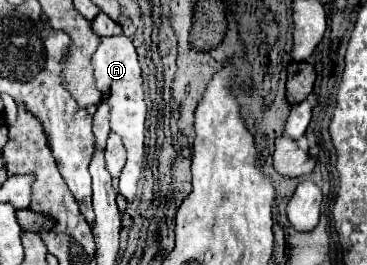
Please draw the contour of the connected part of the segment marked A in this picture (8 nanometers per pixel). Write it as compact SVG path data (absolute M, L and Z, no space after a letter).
M126 35L118 37L104 37L98 51L92 57L92 67L96 75L96 87L104 91L102 101L106 101L112 107L110 127L122 135L122 141L128 149L126 165L120 173L120 195L128 203L132 203L138 195L138 185L144 171L144 121L146 121L146 101L144 101L144 85L142 85L142 73L138 63L138 53L132 45L132 41Z

